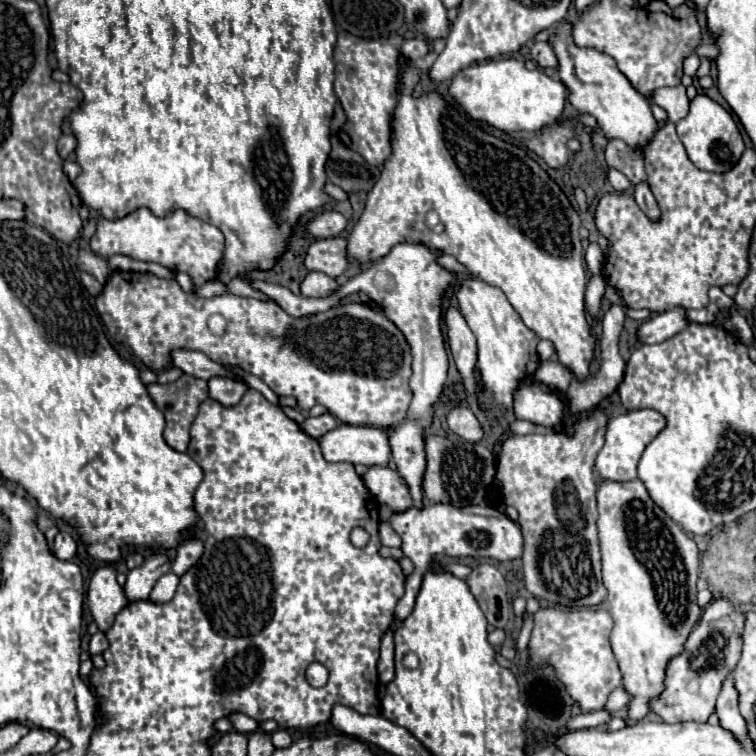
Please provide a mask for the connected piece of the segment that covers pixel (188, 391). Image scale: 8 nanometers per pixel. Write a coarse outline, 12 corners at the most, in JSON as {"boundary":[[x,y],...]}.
{"boundary":[[182,374],[148,384],[166,418],[166,444],[186,452],[208,382]]}

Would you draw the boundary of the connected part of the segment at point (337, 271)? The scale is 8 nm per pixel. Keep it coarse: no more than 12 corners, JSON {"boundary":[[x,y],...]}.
{"boundary":[[346,240],[310,244],[308,272],[340,276],[348,268]]}

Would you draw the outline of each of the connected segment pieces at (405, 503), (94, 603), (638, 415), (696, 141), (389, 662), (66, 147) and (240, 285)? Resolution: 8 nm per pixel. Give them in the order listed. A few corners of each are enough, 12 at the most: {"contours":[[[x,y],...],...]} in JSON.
{"contours":[[[388,466],[362,480],[378,502],[400,512],[412,506],[408,484]],[[114,566],[98,568],[88,606],[102,632],[128,604]],[[656,410],[608,422],[596,458],[602,478],[636,478],[644,448],[664,430]],[[706,94],[676,124],[700,170],[726,172],[744,152],[732,114]],[[394,634],[382,636],[378,676],[394,680]],[[64,134],[58,140],[58,152],[68,158],[76,148],[74,134]],[[240,278],[228,282],[228,292],[234,296],[252,296],[268,300]]]}

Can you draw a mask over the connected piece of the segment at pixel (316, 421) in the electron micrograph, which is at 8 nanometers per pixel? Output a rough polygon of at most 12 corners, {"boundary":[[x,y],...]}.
{"boundary":[[332,414],[318,418],[308,416],[302,430],[312,438],[320,438],[338,422]]}

